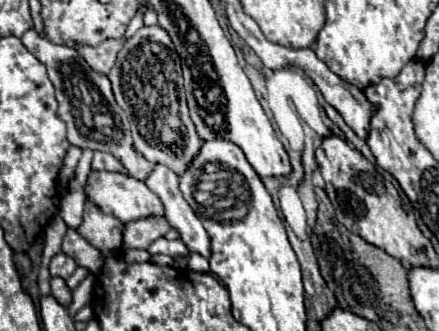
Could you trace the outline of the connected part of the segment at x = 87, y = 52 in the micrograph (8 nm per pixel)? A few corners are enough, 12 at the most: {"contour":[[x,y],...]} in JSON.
{"contour":[[103,40],[99,46],[75,44],[79,56],[105,76],[117,52],[119,40]]}

